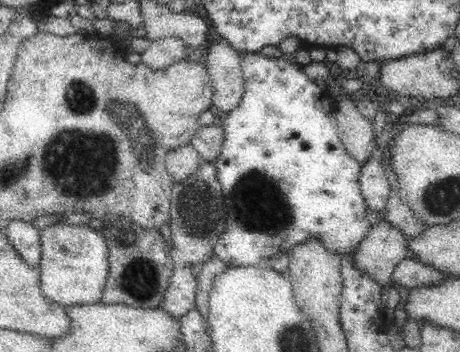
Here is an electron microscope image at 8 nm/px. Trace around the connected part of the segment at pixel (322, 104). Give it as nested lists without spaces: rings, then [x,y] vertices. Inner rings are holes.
[[[240,52],[242,71],[244,72],[244,94],[241,101],[233,111],[230,111],[223,122],[224,142],[222,152],[213,161],[217,172],[217,179],[222,187],[226,205],[226,229],[219,241],[214,245],[214,254],[227,263],[227,267],[243,266],[249,267],[257,264],[265,264],[264,257],[271,257],[277,252],[287,252],[298,243],[309,238],[319,238],[331,252],[345,252],[355,250],[359,243],[365,239],[367,232],[372,228],[369,220],[365,218],[367,213],[359,188],[360,165],[343,149],[338,138],[338,125],[333,110],[333,98],[327,90],[321,88],[314,80],[301,69],[294,61],[285,60],[285,57],[266,57],[265,53]]]

